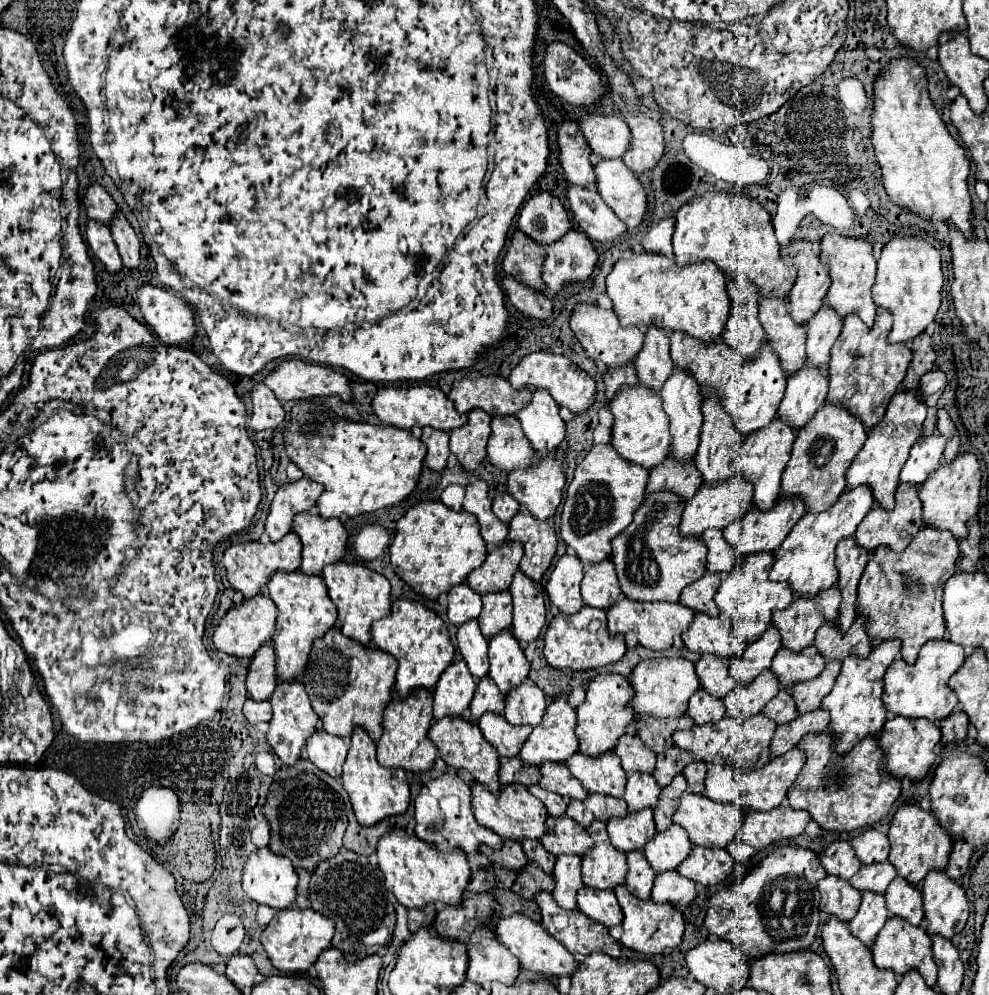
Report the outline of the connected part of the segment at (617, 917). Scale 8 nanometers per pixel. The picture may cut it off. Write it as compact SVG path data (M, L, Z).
M582 887L576 895L578 909L584 911L594 921L612 927L622 921L622 909L614 891L596 891L592 887Z

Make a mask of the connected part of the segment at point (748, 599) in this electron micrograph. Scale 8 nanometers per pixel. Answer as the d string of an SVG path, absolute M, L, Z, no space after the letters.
M748 555L748 559L742 559L740 565L726 575L726 579L720 583L720 589L714 595L714 601L720 609L720 613L726 613L734 621L734 633L744 641L752 643L756 641L766 627L772 623L772 613L776 609L786 609L792 603L792 587L788 583L774 583L768 579L768 571L774 563L774 555Z

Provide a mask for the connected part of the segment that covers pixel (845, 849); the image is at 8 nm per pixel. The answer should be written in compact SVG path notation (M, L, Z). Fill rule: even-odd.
M834 841L830 843L820 857L822 867L826 873L850 879L860 869L860 859L856 859L856 853L852 851L852 845L848 841Z

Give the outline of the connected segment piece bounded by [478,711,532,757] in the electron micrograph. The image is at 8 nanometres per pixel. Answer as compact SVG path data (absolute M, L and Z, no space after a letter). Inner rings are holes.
M482 715L478 719L482 735L496 747L500 757L514 757L528 739L532 727L516 727L504 719L504 715Z

